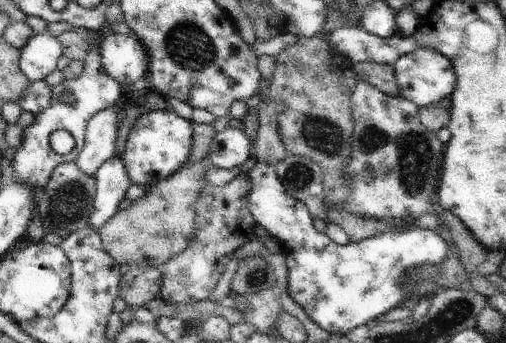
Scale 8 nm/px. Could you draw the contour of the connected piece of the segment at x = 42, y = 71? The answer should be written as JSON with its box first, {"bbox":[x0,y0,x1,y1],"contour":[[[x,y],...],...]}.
{"bbox":[20,32,63,82],"contour":[[[50,32],[34,35],[21,48],[20,68],[30,82],[41,81],[56,69],[63,46]]]}

